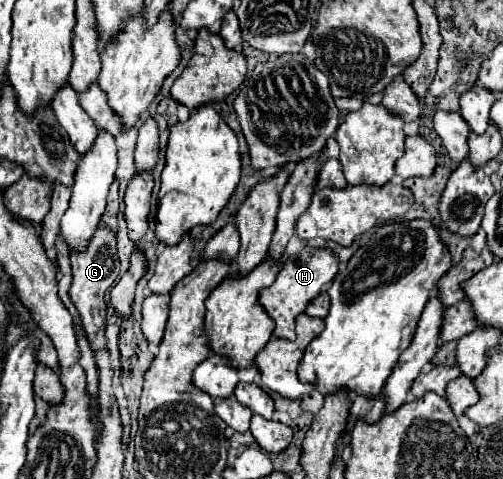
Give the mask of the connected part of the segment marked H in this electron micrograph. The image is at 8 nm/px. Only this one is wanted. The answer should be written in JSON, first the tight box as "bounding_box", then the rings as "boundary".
{"bounding_box":[260,247,338,341],"boundary":[[[306,247],[298,255],[286,255],[284,257],[284,269],[278,273],[276,281],[260,291],[260,303],[268,311],[268,315],[276,321],[274,335],[284,337],[294,341],[296,339],[296,317],[302,315],[308,307],[308,301],[318,297],[324,287],[334,281],[338,273],[338,255],[332,253],[330,249],[320,249],[320,247]]]}

